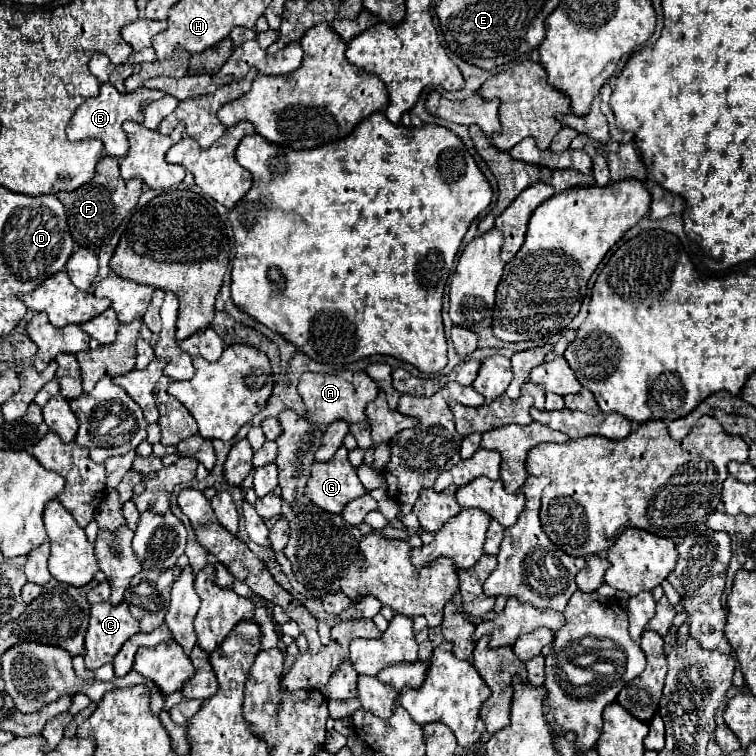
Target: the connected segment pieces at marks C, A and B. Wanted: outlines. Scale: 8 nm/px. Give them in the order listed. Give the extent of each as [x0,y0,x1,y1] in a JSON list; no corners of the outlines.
[[85,601,139,671],[299,371,379,425],[67,83,165,157]]

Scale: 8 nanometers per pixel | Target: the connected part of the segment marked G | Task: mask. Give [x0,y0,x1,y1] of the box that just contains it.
[305,447,367,513]

